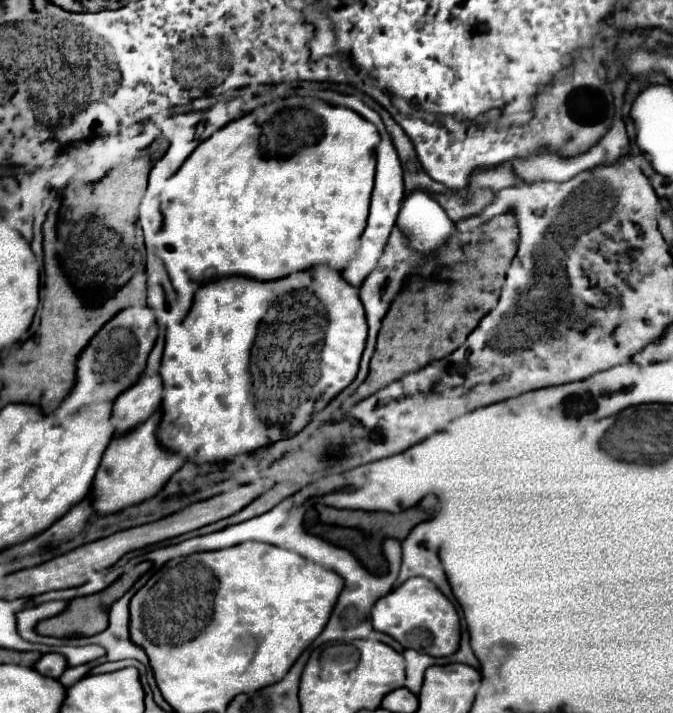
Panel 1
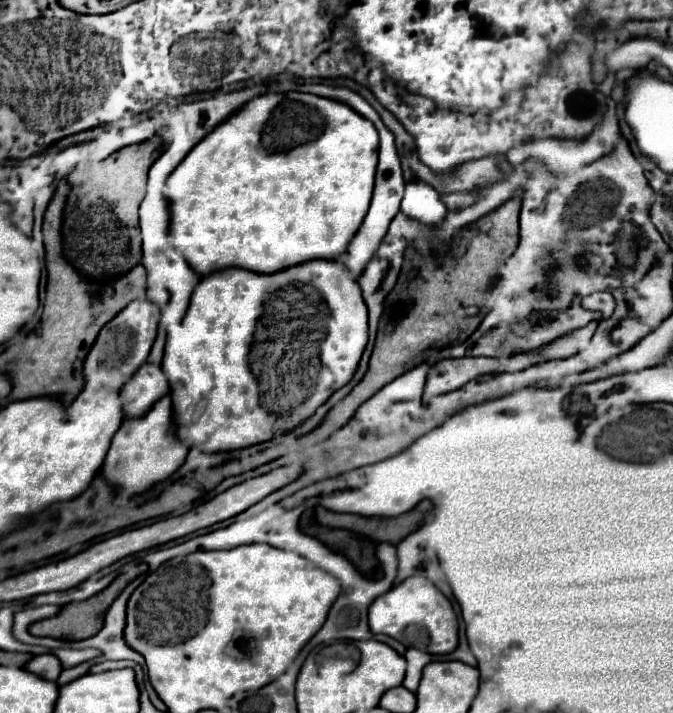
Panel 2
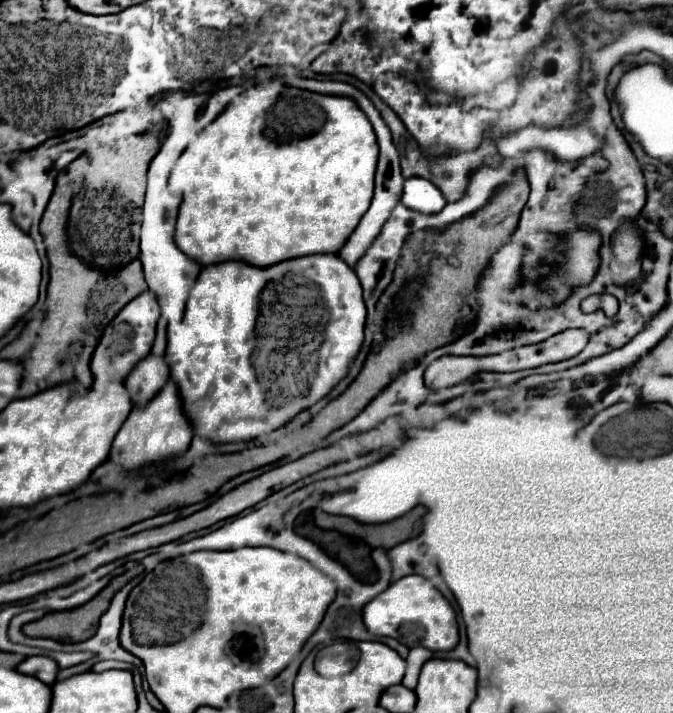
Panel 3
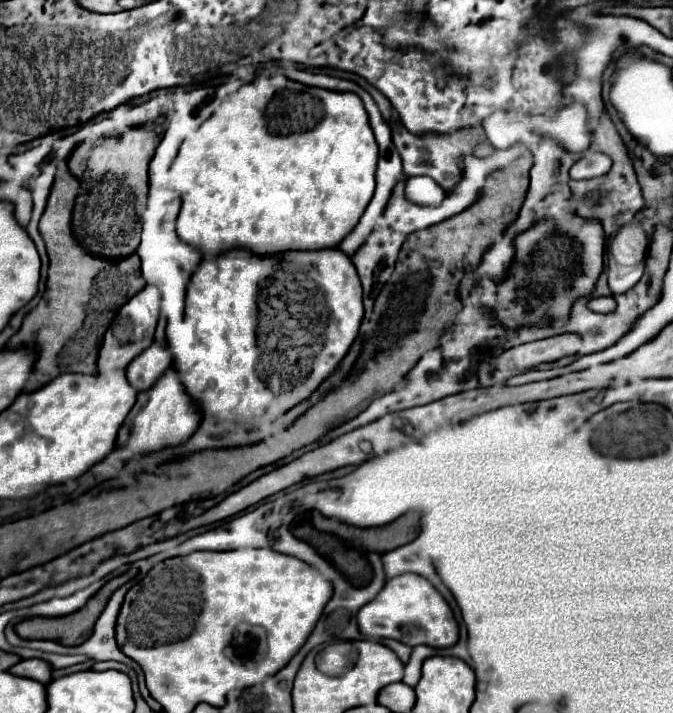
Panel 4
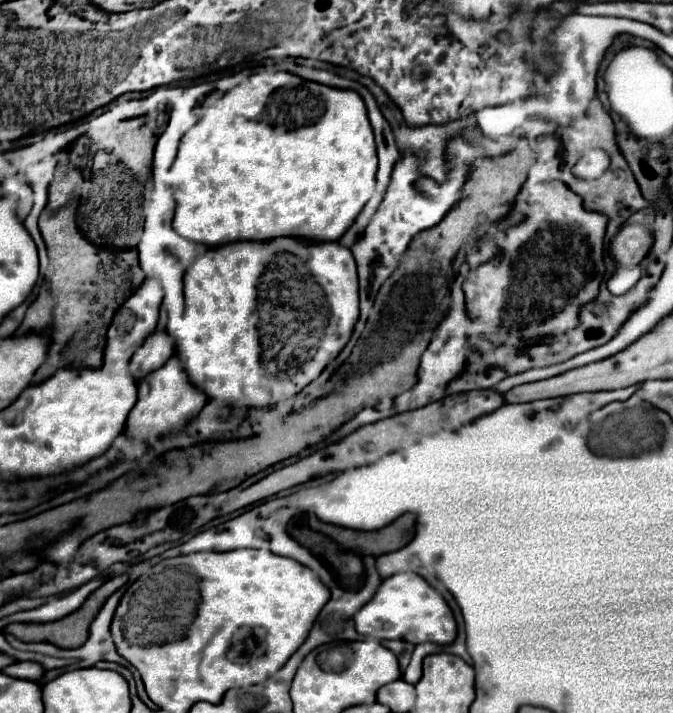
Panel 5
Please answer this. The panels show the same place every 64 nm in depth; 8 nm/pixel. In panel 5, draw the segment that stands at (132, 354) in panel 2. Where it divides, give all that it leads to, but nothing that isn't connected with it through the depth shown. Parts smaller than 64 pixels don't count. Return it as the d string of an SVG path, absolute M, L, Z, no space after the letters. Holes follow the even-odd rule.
M146 278L140 290L136 290L136 294L132 294L132 298L128 298L128 302L124 302L124 306L120 306L120 310L114 314L112 326L108 328L108 344L104 350L104 358L130 358L136 352L136 348L146 340L146 336L152 334L152 330L156 328L160 302L162 302L160 282Z

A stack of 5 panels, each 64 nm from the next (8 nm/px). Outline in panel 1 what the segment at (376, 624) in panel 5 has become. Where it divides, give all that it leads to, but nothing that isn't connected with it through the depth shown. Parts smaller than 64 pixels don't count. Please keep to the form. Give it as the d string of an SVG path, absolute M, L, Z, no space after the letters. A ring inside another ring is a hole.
M410 578L402 586L382 596L372 606L372 626L398 640L404 648L418 650L428 656L450 656L460 644L460 618L454 604L428 580Z

